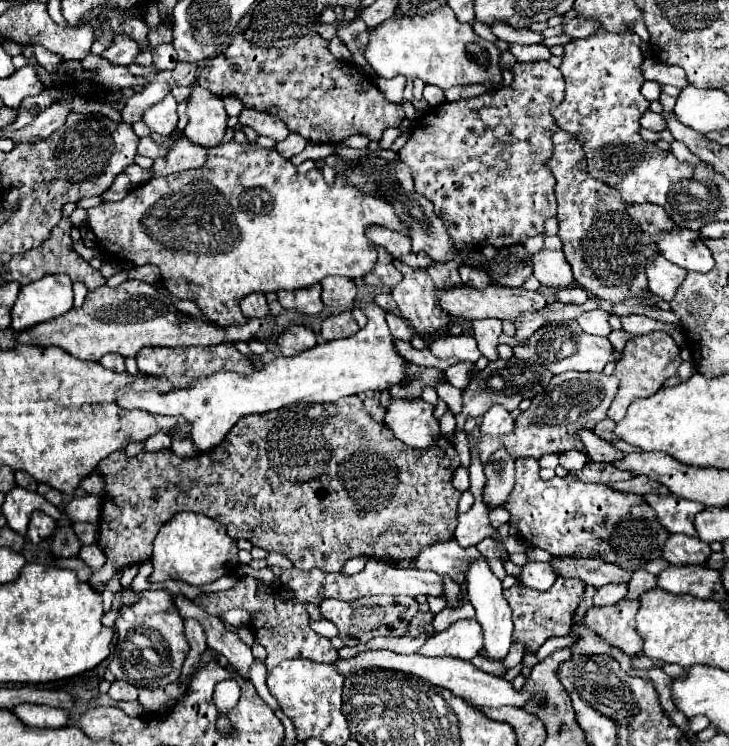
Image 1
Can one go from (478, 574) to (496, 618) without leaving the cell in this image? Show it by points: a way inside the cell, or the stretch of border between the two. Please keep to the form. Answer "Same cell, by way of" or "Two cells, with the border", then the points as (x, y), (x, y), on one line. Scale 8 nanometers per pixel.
Same cell, by way of (485, 598)

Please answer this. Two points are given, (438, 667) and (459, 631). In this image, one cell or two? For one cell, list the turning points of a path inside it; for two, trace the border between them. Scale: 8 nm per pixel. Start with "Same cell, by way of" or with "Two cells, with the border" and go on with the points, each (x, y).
Two cells, with the border (416, 653), (420, 656), (434, 658), (450, 657), (457, 658), (459, 659), (459, 661), (470, 661)

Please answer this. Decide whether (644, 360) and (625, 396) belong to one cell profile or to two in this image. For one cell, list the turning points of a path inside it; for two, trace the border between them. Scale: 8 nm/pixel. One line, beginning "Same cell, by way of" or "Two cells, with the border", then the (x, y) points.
Same cell, by way of (633, 378)

